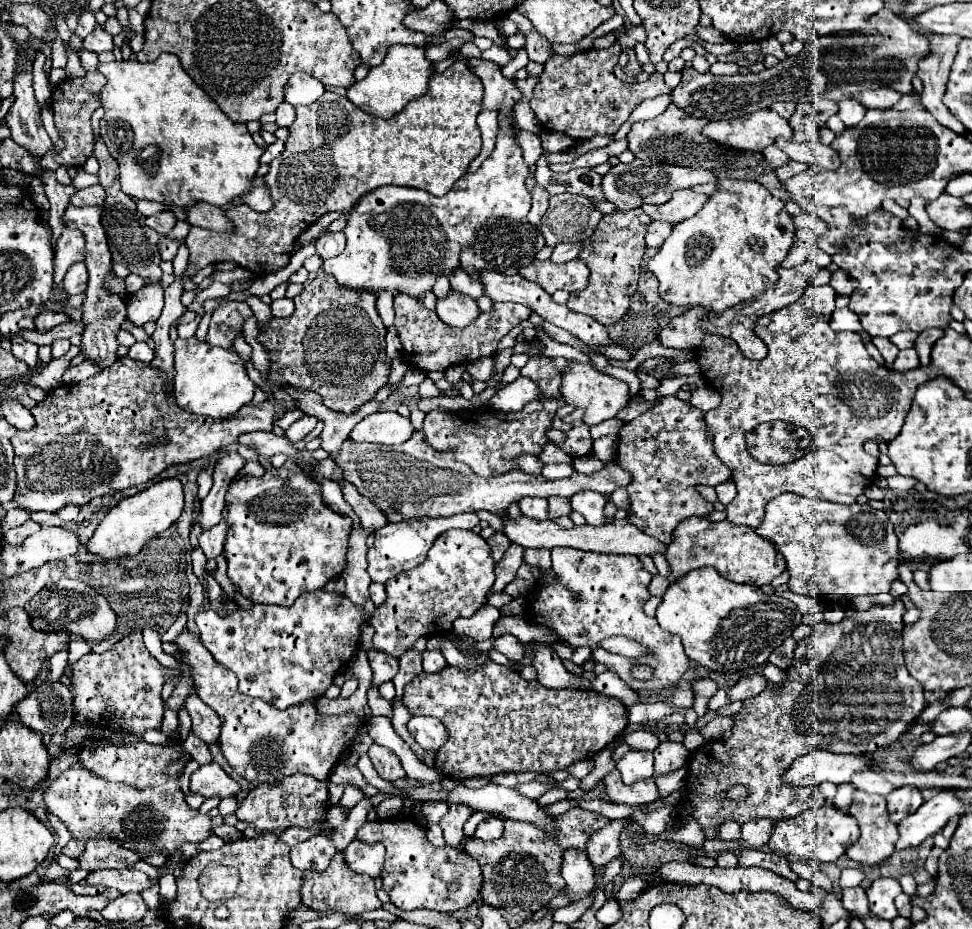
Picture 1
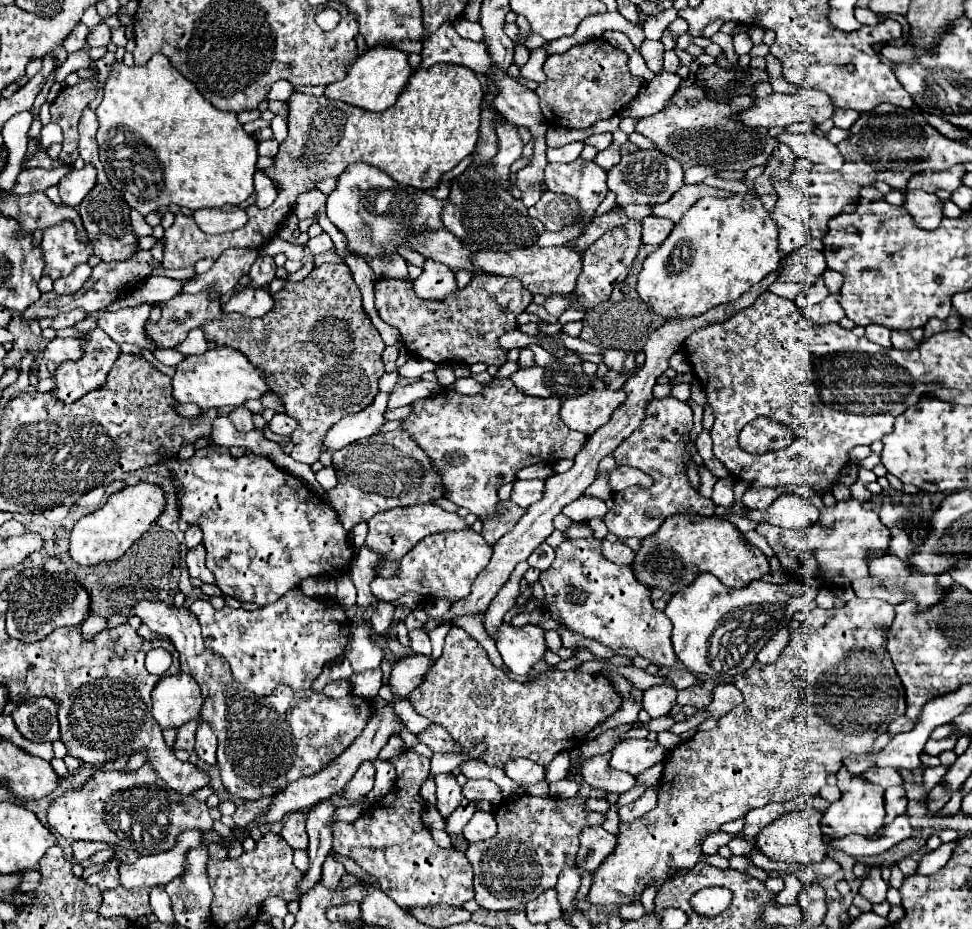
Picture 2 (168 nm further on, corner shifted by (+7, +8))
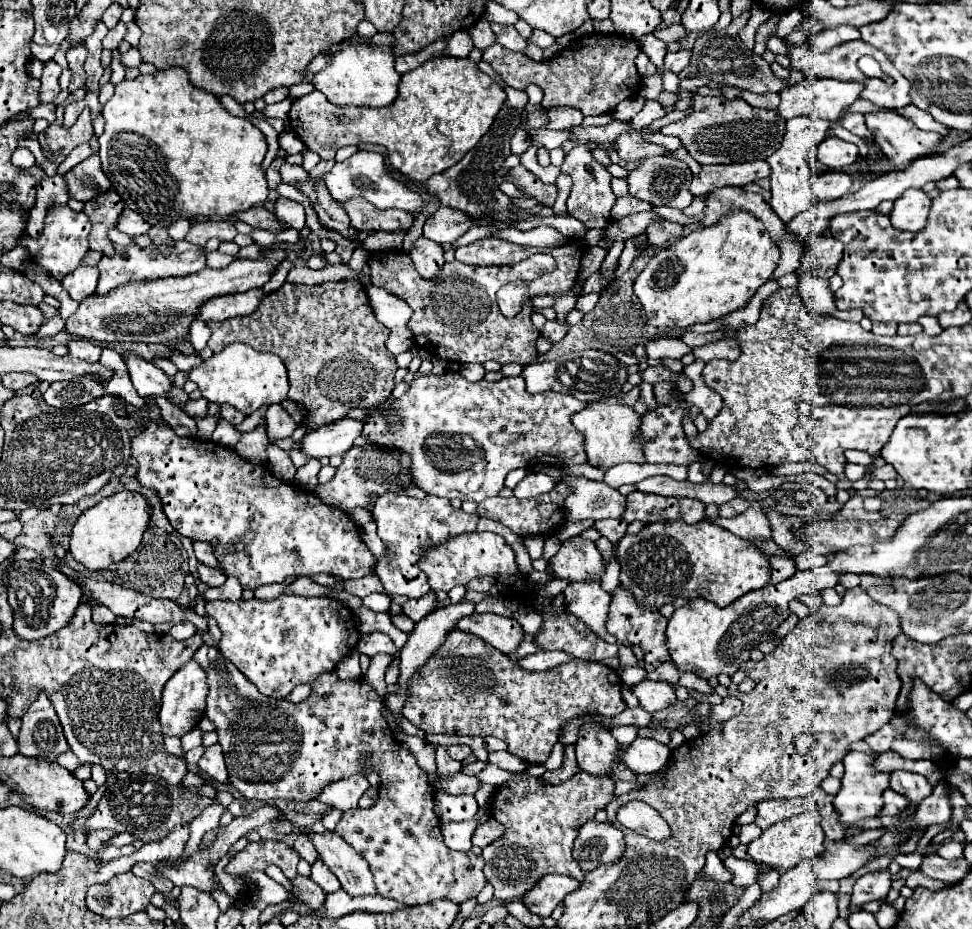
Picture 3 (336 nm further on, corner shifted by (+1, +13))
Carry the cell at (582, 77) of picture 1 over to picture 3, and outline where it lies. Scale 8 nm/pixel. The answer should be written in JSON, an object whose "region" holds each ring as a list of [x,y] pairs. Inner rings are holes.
{"region":[[[592,33],[592,35],[576,39],[574,43],[578,43],[578,45],[566,47],[554,59],[548,59],[548,61],[534,61],[534,59],[530,59],[528,55],[524,55],[522,52],[510,51],[510,49],[504,49],[500,43],[494,43],[494,45],[490,45],[484,51],[484,61],[496,73],[500,73],[502,79],[506,81],[506,85],[510,85],[510,87],[525,90],[529,84],[536,83],[544,91],[544,105],[546,107],[564,105],[564,107],[578,109],[584,115],[604,115],[604,113],[610,113],[610,111],[616,109],[616,105],[620,101],[624,101],[624,99],[628,99],[628,97],[632,97],[632,95],[636,95],[640,91],[642,77],[640,77],[640,73],[636,69],[636,63],[634,63],[636,55],[640,53],[640,45],[634,39],[618,37],[618,33],[610,33],[610,35]]]}

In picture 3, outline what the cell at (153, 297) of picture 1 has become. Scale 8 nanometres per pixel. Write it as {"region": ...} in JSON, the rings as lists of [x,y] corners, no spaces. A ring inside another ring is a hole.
{"region":[[[170,351],[170,357],[168,357],[180,371],[190,371],[190,369],[194,369],[200,361],[202,361],[202,357],[200,355],[184,355],[184,353],[180,353],[180,351]]]}

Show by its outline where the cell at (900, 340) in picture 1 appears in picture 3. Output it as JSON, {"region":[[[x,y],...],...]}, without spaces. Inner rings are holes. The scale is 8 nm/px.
{"region":[[[920,317],[918,323],[924,327],[924,331],[926,331],[928,335],[938,335],[938,333],[942,331],[942,327],[938,325],[938,319],[936,319],[936,317]]]}

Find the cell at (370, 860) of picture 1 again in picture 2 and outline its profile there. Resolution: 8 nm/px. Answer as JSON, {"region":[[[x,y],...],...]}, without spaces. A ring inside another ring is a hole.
{"region":[[[326,858],[326,862],[322,864],[322,878],[320,882],[324,882],[324,886],[328,886],[330,890],[336,890],[338,888],[338,882],[342,878],[342,864],[336,862],[334,858]]]}

